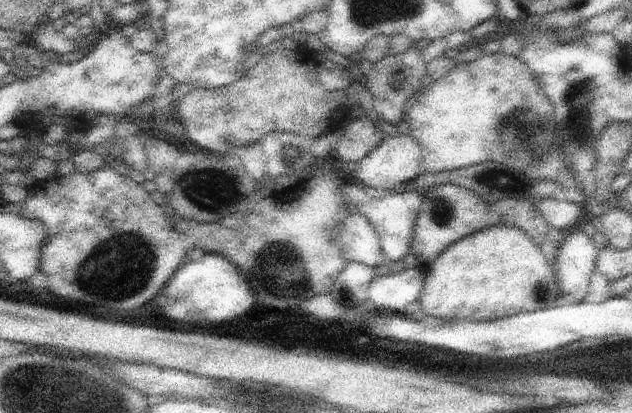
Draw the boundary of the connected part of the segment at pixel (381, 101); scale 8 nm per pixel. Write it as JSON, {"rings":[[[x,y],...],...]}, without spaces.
{"rings":[[[409,48],[401,54],[387,54],[379,62],[373,64],[373,70],[369,76],[365,76],[365,86],[373,96],[373,116],[379,116],[381,120],[389,124],[397,124],[401,118],[405,118],[405,104],[409,98],[415,98],[425,84],[427,76],[427,64],[421,58],[421,52],[415,48]]]}

